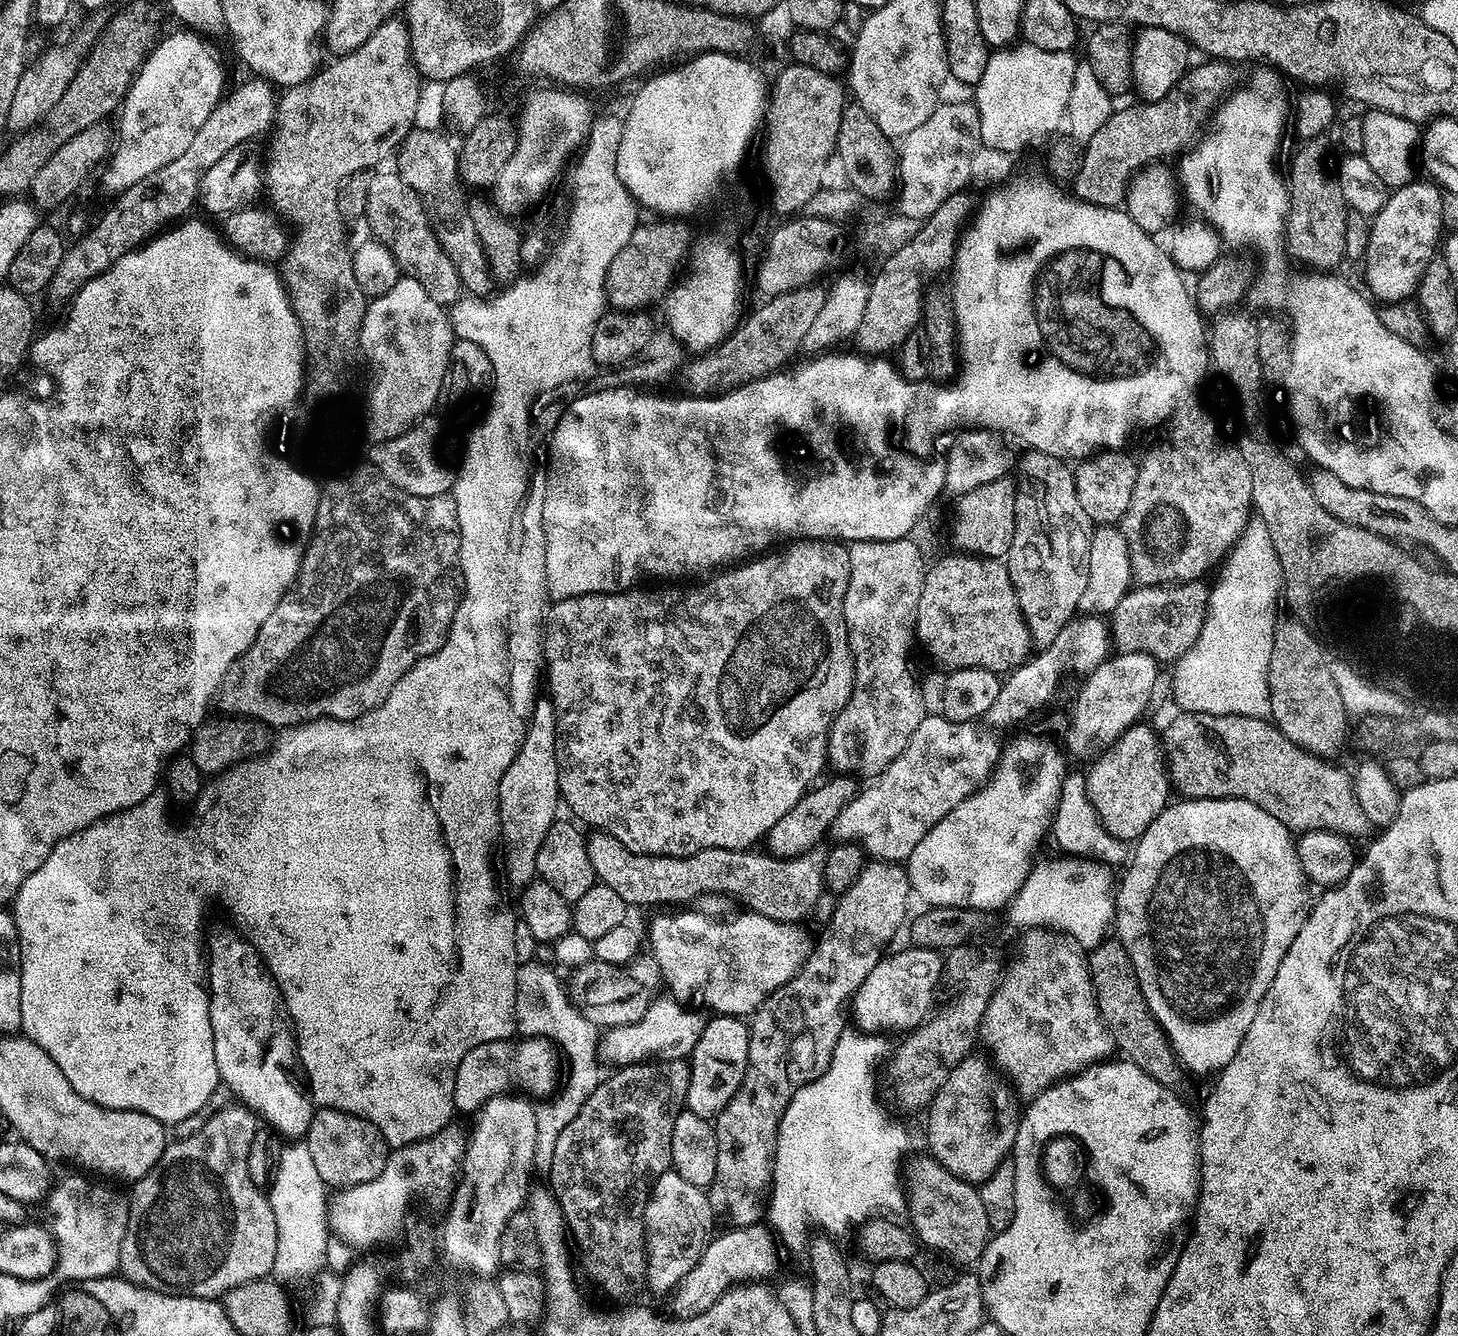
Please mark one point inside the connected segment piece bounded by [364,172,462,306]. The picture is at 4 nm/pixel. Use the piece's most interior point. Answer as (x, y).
(396, 213)

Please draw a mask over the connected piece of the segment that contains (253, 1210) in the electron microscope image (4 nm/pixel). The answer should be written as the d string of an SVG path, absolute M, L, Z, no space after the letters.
M231 1102L224 1108L209 1115L197 1132L184 1136L181 1140L173 1139L164 1149L162 1158L141 1180L131 1185L130 1203L128 1206L128 1225L126 1226L126 1238L122 1238L122 1254L120 1255L119 1271L123 1279L132 1284L141 1284L162 1294L171 1296L197 1296L203 1300L220 1298L232 1287L242 1286L243 1283L262 1280L272 1276L274 1266L274 1254L278 1254L278 1226L274 1226L274 1210L270 1206L267 1195L254 1182L250 1182L250 1146L254 1142L254 1134L258 1127L258 1117L251 1108L239 1102Z

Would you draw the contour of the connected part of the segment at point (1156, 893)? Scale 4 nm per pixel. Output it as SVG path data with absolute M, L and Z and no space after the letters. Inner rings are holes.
M1187 798L1176 802L1169 803L1167 808L1162 810L1162 814L1158 814L1158 818L1154 818L1154 822L1150 822L1150 826L1146 826L1146 830L1141 834L1140 839L1135 841L1134 851L1131 853L1130 863L1123 869L1124 881L1119 881L1118 891L1115 893L1115 919L1114 932L1118 937L1120 944L1126 950L1126 954L1130 958L1130 962L1136 971L1138 978L1138 986L1142 990L1142 994L1146 1000L1148 1012L1155 1018L1159 1024L1161 1031L1167 1037L1168 1043L1174 1053L1175 1059L1192 1072L1204 1076L1207 1072L1211 1074L1219 1073L1230 1062L1230 1058L1234 1058L1234 1054L1238 1050L1238 1046L1242 1042L1242 1038L1246 1038L1246 1030L1250 1030L1250 1022L1254 1022L1254 1014L1258 1014L1258 1006L1262 1002L1262 998L1266 994L1266 990L1270 990L1270 982L1274 982L1274 974L1278 974L1278 966L1282 966L1282 958L1286 958L1286 950L1290 950L1290 942L1294 942L1294 938L1298 938L1298 930L1302 930L1304 918L1306 915L1306 904L1304 908L1304 884L1306 885L1306 877L1302 866L1298 862L1298 854L1296 853L1296 840L1293 833L1289 832L1286 826L1282 826L1282 822L1278 822L1278 818L1274 818L1274 814L1266 814L1266 810L1262 810L1258 806L1254 806L1245 800L1189 800Z

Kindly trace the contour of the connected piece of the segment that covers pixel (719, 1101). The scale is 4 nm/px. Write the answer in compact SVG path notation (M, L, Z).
M713 1015L704 1025L702 1034L694 1046L690 1057L690 1086L686 1108L699 1117L715 1121L726 1102L734 1098L742 1078L746 1078L746 1066L750 1054L750 1034L748 1024L738 1016Z

